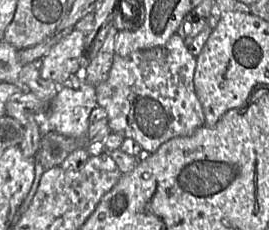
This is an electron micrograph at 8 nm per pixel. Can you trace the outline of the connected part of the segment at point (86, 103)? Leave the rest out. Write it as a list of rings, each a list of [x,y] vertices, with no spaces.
[[[83,81],[78,89],[64,84],[41,117],[42,135],[56,132],[76,139],[85,139],[89,129],[89,116],[97,106],[95,87]]]

